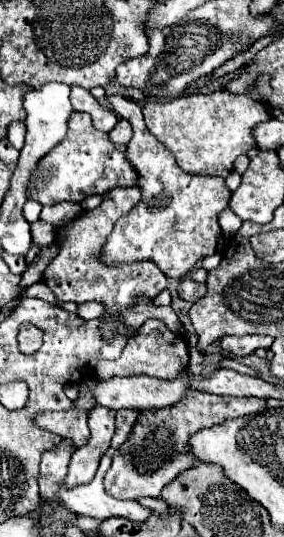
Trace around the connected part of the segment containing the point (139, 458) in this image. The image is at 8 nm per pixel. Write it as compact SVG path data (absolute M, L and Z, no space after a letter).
M192 392L176 408L162 408L160 412L140 412L138 422L130 438L114 452L112 466L104 476L104 490L108 496L118 500L136 500L140 496L160 496L160 490L168 480L174 480L178 472L188 470L196 464L188 452L188 440L200 428L220 424L228 418L254 414L264 408L264 400L256 398L232 398L212 396L204 392Z

